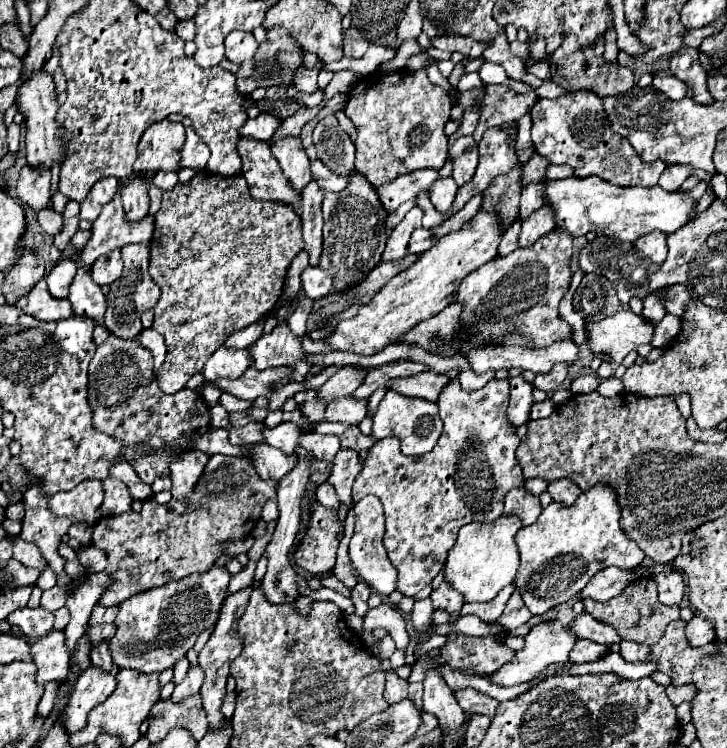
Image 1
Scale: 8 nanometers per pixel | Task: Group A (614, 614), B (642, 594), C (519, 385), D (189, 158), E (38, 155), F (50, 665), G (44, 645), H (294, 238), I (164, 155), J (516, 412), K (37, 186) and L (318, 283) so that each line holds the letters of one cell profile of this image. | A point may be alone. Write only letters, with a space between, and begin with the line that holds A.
A B
C J
D
E
F G
H
I
K
L

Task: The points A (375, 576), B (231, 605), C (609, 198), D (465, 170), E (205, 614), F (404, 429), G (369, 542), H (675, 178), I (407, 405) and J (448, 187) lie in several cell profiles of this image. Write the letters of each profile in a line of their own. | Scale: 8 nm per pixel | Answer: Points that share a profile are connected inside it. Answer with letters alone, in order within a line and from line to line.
A G
B
C
D
E
F I
H
J

